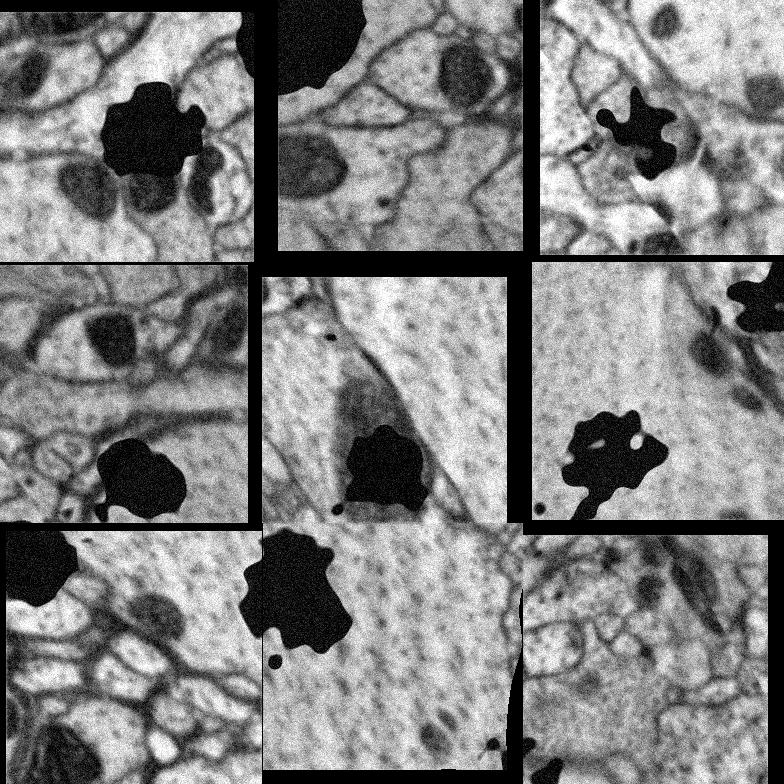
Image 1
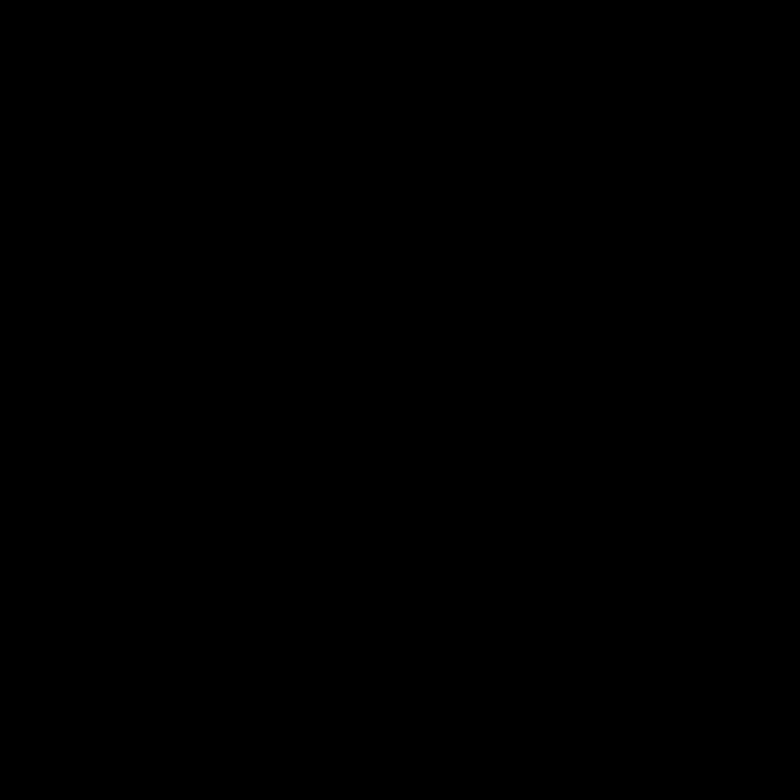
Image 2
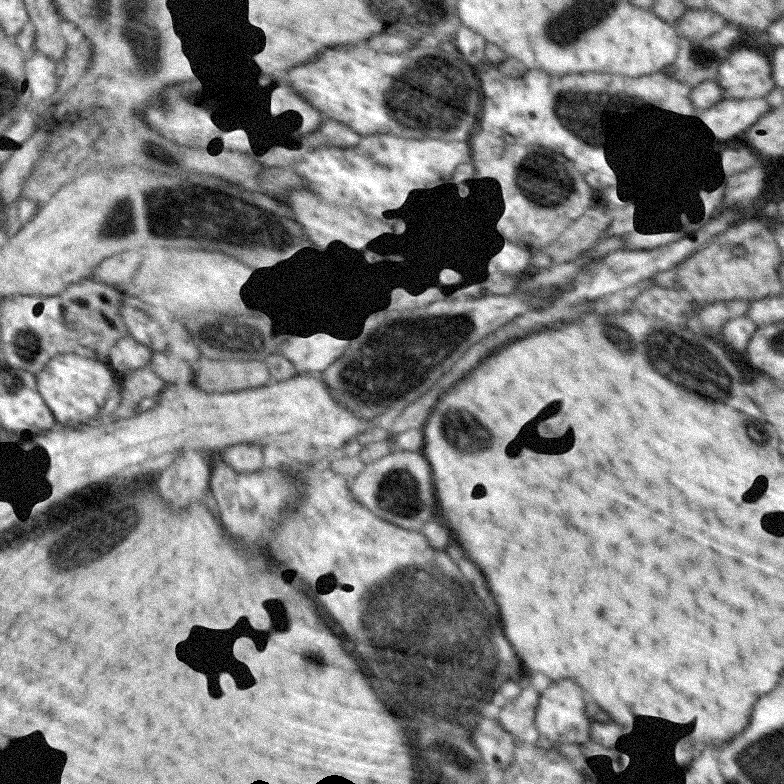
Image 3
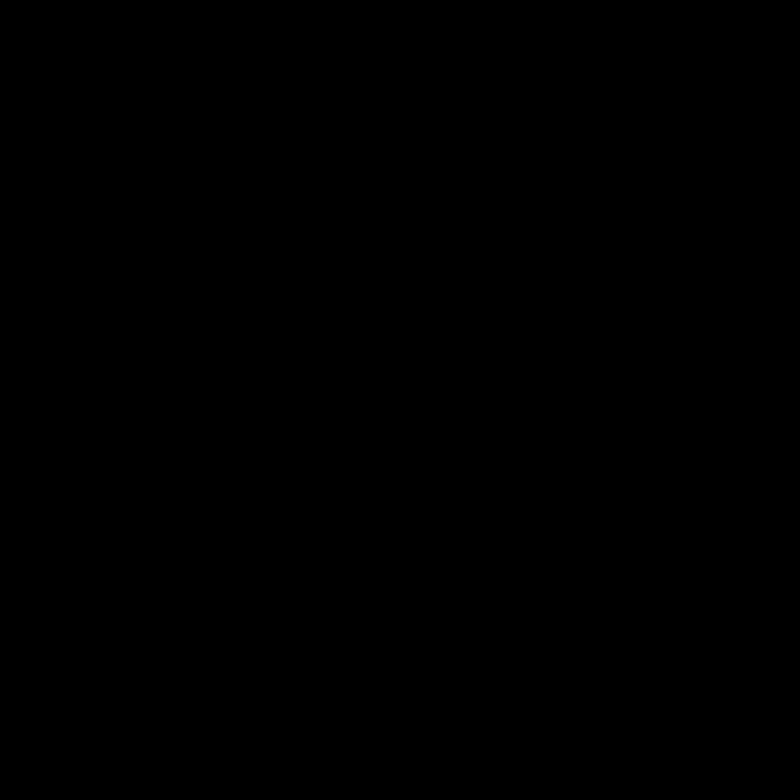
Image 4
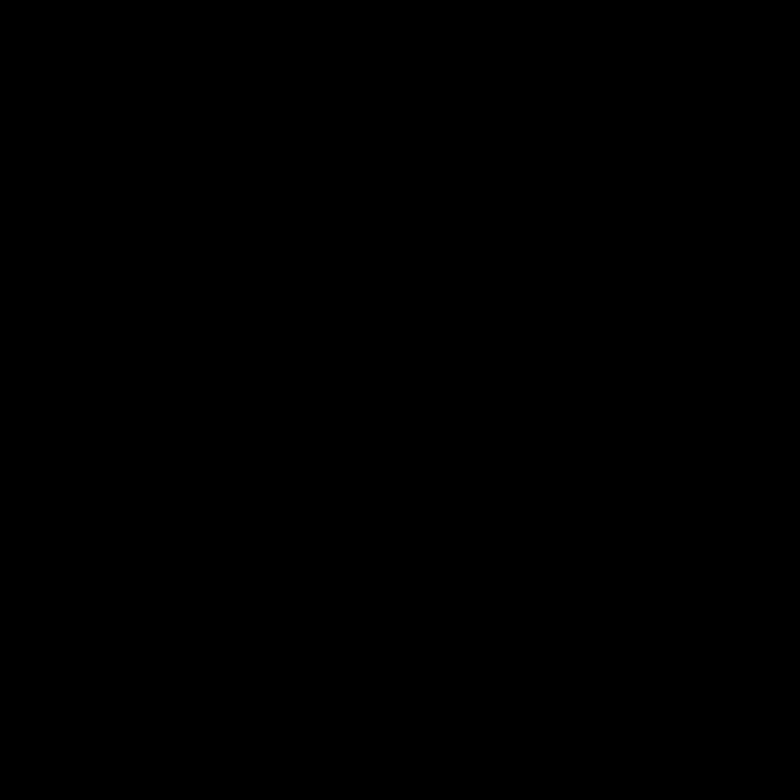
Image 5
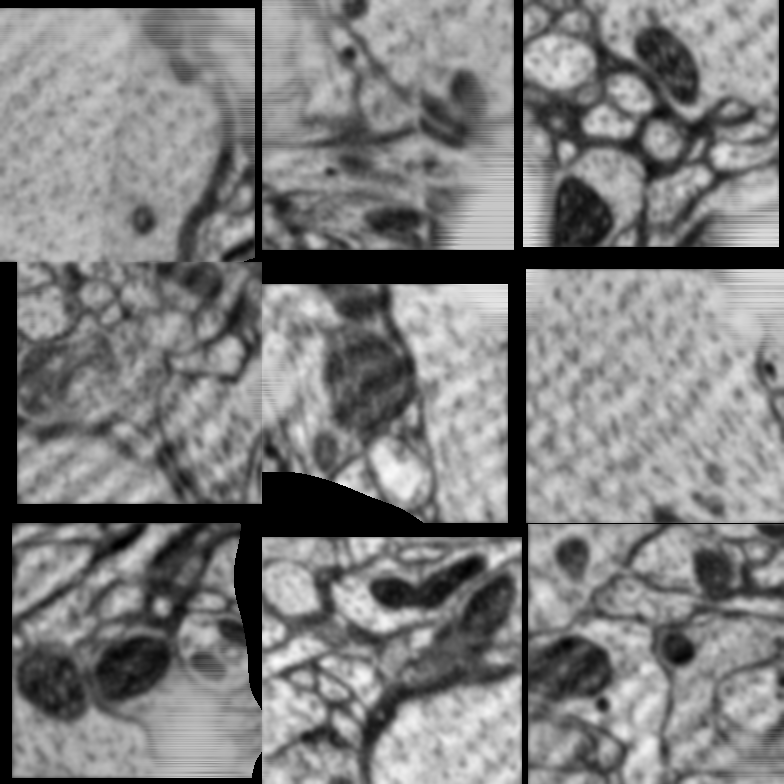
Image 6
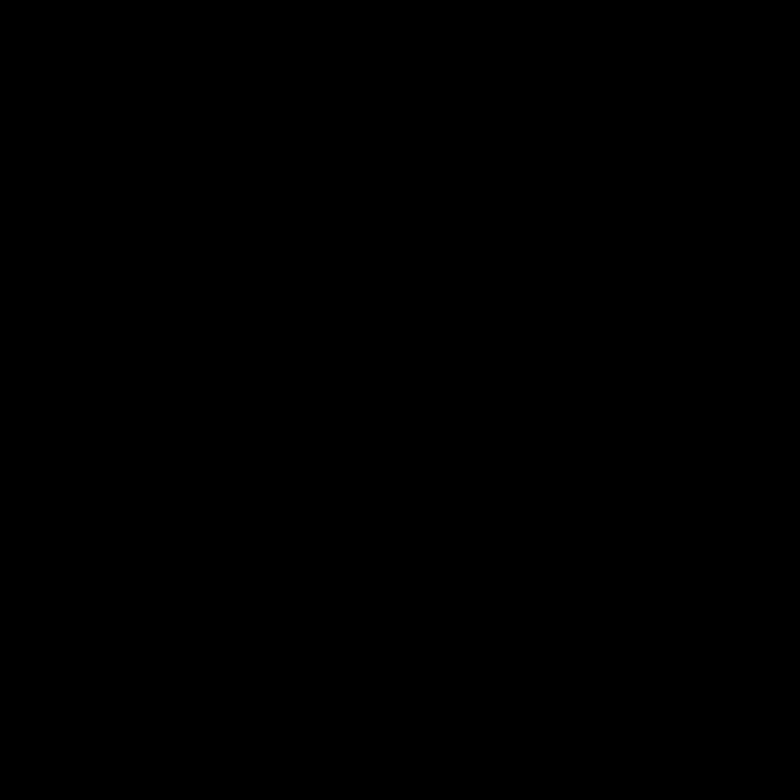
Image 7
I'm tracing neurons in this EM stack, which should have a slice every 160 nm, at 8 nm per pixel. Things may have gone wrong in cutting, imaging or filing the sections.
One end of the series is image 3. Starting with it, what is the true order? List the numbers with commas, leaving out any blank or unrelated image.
3, 1, 6

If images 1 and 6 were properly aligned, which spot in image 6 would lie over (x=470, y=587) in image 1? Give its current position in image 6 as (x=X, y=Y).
(x=714, y=307)

